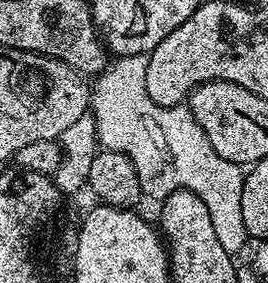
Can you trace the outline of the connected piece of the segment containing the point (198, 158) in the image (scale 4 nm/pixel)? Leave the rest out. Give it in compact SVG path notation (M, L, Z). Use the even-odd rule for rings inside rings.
M145 54L116 57L113 62L95 78L96 85L94 81L90 89L90 114L96 120L99 144L110 151L125 153L130 163L134 163L140 192L145 198L163 199L179 189L198 195L210 211L218 243L222 243L228 253L239 254L239 249L250 241L242 223L244 173L241 166L222 159L222 155L210 147L210 139L206 139L202 127L198 127L187 104L167 109L150 99L142 84Z

